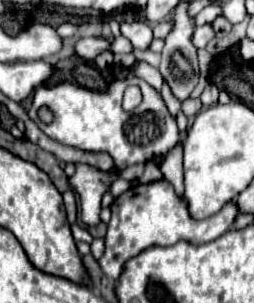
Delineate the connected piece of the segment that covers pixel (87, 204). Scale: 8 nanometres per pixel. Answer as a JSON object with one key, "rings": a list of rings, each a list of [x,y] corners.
{"rings":[[[76,164],[76,172],[68,178],[68,184],[80,198],[80,216],[86,226],[96,226],[100,222],[102,196],[116,178],[120,178],[120,172],[116,170],[102,172],[88,164]]]}

